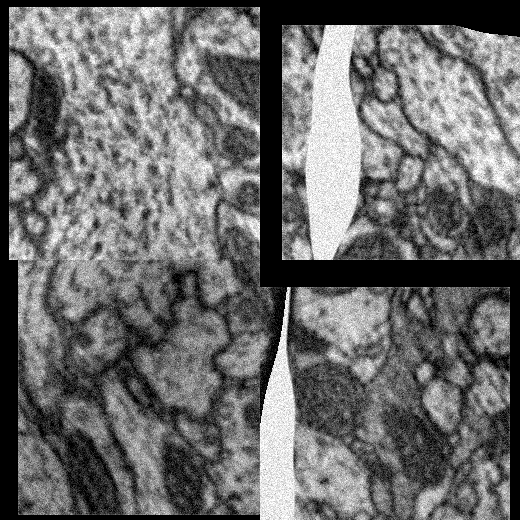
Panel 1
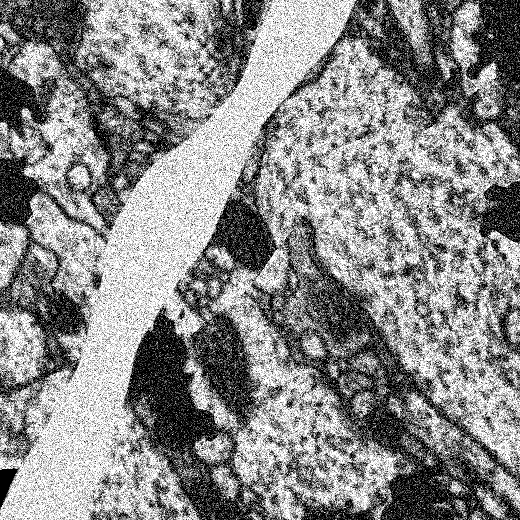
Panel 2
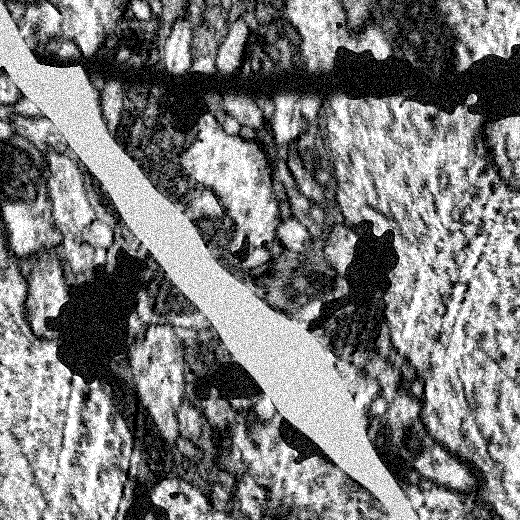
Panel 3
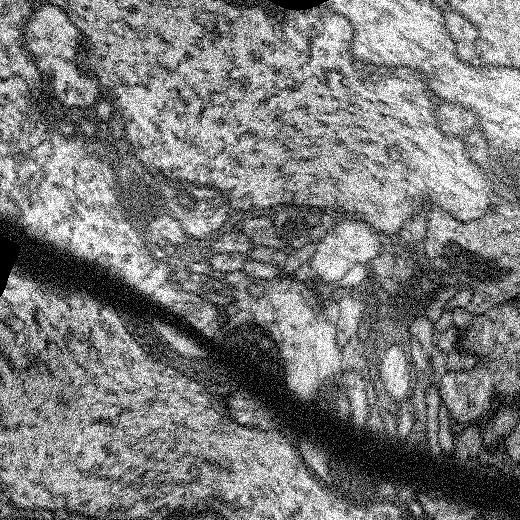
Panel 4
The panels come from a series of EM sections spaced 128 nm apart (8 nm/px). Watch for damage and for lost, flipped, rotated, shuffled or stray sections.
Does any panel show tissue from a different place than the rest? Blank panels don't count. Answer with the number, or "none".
none

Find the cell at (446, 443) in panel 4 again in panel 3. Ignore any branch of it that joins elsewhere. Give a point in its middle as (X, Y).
(141, 9)

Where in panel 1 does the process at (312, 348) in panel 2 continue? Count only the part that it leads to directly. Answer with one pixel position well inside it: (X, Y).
(301, 252)

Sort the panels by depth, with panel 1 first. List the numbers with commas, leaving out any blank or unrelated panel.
1, 3, 4, 2

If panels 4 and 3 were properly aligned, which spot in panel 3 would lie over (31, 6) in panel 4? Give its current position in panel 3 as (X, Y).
(491, 503)

